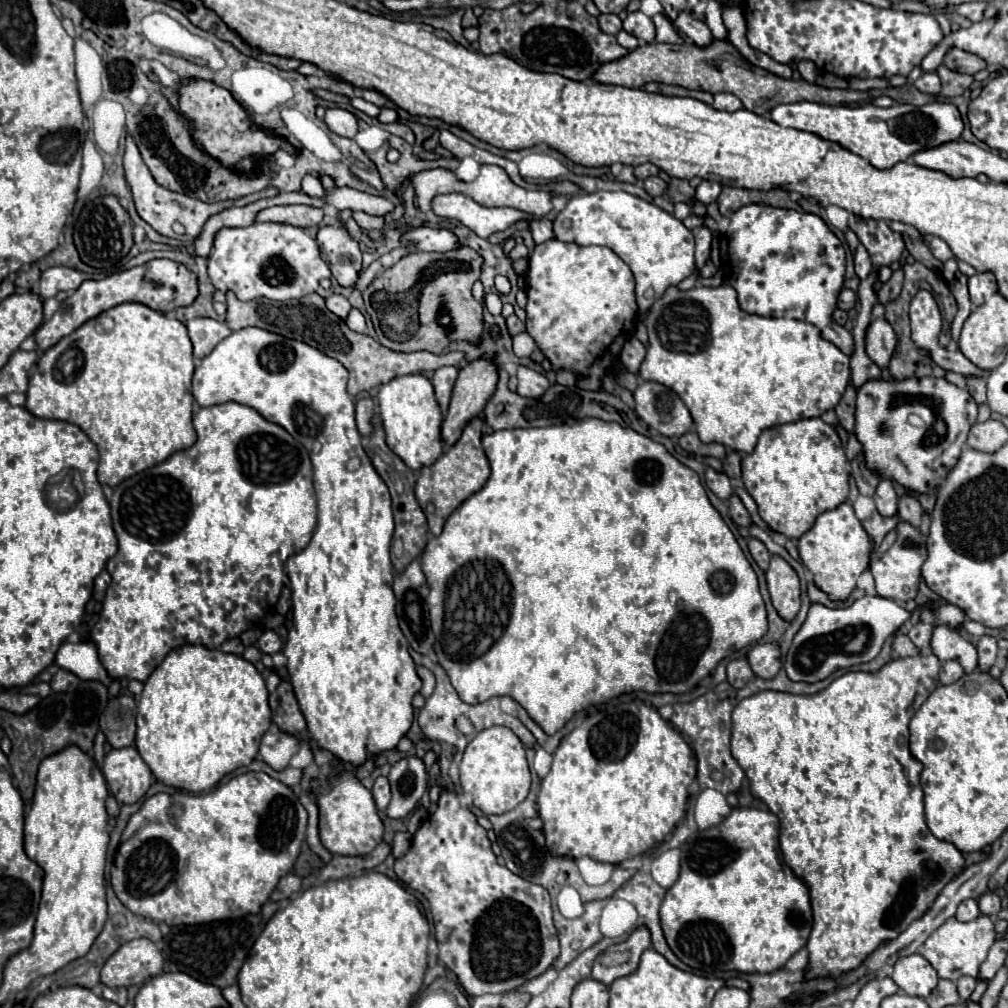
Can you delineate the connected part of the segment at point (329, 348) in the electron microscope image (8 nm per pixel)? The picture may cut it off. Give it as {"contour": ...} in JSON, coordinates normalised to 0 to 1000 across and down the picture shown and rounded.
{"contour":[[[226,289],[224,303],[226,303],[224,322],[230,328],[236,328],[240,324],[260,324],[264,328],[284,332],[286,336],[296,336],[296,338],[308,340],[310,344],[315,344],[319,350],[335,356],[347,370],[347,376],[345,376],[347,392],[355,392],[357,388],[365,388],[369,384],[381,382],[395,372],[433,368],[440,362],[456,362],[462,358],[462,352],[458,348],[448,348],[442,352],[440,350],[431,352],[427,348],[409,348],[409,350],[389,348],[389,346],[377,342],[373,336],[345,326],[341,316],[337,316],[335,313],[331,313],[329,309],[323,307],[321,297],[315,291],[280,301],[280,299],[270,299],[264,295],[250,297],[250,299],[238,299],[230,289]]]}

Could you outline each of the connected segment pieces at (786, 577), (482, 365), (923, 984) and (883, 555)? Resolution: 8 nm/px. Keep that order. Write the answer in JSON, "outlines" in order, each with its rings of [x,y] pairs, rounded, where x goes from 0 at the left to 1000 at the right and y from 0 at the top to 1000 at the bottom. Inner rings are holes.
{"outlines":[[[[766,551],[760,576],[772,610],[786,616],[794,604],[794,574],[790,566],[774,551]]],[[[470,356],[466,360],[462,360],[456,370],[454,376],[450,380],[450,390],[448,390],[448,398],[446,398],[446,406],[444,412],[440,416],[438,422],[438,434],[442,438],[442,441],[450,441],[454,438],[454,434],[458,432],[460,424],[470,416],[476,414],[480,410],[480,404],[484,400],[484,396],[488,394],[488,390],[492,388],[492,380],[494,380],[494,362],[486,356]]],[[[913,945],[893,949],[887,955],[885,971],[897,985],[909,987],[909,989],[917,989],[917,991],[931,977],[929,961]]],[[[893,517],[889,521],[889,525],[885,525],[877,533],[875,541],[869,547],[869,555],[863,559],[863,566],[867,570],[871,590],[887,594],[891,598],[907,594],[911,588],[911,578],[913,578],[913,563],[915,563],[919,551],[921,551],[919,533],[911,527],[911,523],[907,523],[899,517]]]]}

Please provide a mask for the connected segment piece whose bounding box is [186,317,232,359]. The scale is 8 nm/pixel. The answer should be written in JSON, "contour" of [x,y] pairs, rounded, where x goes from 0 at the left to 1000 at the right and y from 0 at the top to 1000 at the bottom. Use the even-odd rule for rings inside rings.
{"contour":[[[206,314],[188,316],[185,324],[192,342],[192,354],[196,356],[204,354],[220,336],[224,336],[224,332],[230,330],[220,318],[206,316]]]}

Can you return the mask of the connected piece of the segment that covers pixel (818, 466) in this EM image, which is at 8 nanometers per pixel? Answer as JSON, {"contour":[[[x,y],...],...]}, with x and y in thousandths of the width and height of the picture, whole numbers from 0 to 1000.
{"contour":[[[813,414],[770,422],[752,434],[752,441],[736,455],[736,477],[752,501],[754,513],[780,533],[796,533],[812,507],[823,507],[841,493],[839,451],[829,426]]]}

